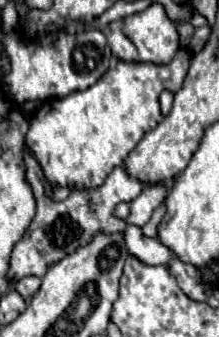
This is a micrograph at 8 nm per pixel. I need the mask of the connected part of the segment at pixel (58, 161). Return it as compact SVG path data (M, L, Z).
M179 49L177 55L175 55L175 59L173 59L169 65L125 63L125 61L119 61L119 63L117 63L113 69L109 69L93 87L89 87L89 89L85 89L85 91L75 91L75 93L71 93L69 97L63 97L63 99L47 99L47 101L43 101L41 107L33 113L33 117L31 117L31 121L29 121L27 145L29 145L29 149L33 151L35 159L41 163L41 169L43 169L43 175L45 175L47 183L49 183L51 187L71 187L71 189L97 189L97 187L101 187L103 181L107 179L107 175L109 175L117 165L121 165L121 163L127 159L127 155L137 147L137 143L141 141L141 137L143 137L149 129L155 129L155 127L157 127L159 119L163 117L161 111L159 111L159 95L161 95L163 89L169 89L169 91L173 91L173 93L181 89L183 79L185 79L185 73L187 73L187 69L189 69L189 59L191 59L189 51L187 51L187 49Z

